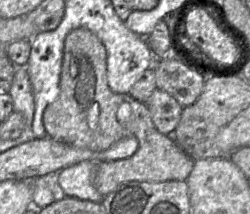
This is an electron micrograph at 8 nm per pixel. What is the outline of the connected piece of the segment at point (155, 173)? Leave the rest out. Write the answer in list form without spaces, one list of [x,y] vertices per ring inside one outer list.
[[[85,27],[72,30],[65,39],[60,92],[56,100],[45,109],[43,123],[47,137],[91,151],[104,151],[126,136],[135,136],[138,139],[139,148],[131,157],[97,164],[94,186],[103,197],[119,185],[130,181],[186,181],[194,166],[194,160],[175,141],[156,129],[150,111],[144,102],[135,100],[129,94],[116,94],[109,88],[105,46],[96,34]]]

